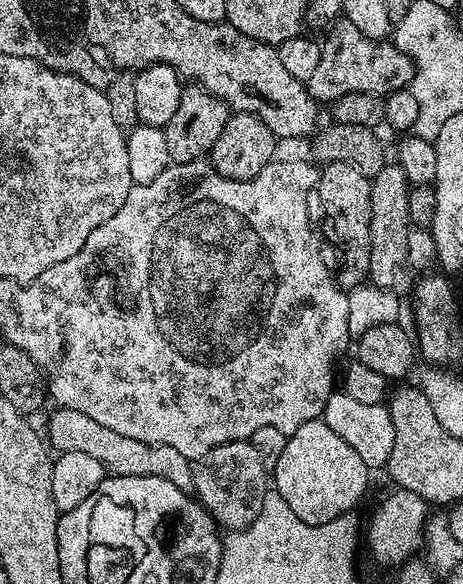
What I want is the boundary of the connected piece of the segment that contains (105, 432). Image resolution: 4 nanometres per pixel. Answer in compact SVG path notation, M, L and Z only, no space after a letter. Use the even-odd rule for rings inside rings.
M60 407L54 410L49 417L47 441L58 454L83 451L83 455L91 455L91 459L99 459L99 463L103 463L106 471L118 477L162 477L175 483L175 487L180 489L186 491L193 489L193 465L189 458L179 455L175 447L143 443L143 439L127 439L127 435L119 435L119 431L99 427L99 423L83 415L83 411Z

